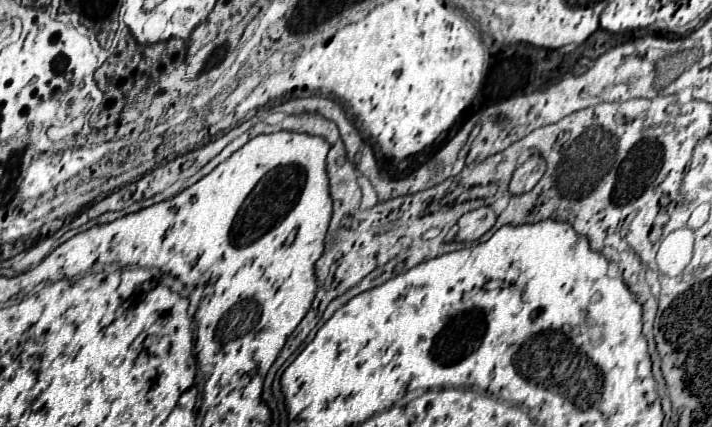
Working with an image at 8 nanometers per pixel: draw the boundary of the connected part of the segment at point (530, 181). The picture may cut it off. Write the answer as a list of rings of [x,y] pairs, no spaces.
[[[533,154],[527,162],[523,162],[515,170],[515,174],[511,178],[511,184],[509,184],[509,192],[511,194],[529,192],[541,180],[543,174],[545,174],[545,160],[539,154]]]

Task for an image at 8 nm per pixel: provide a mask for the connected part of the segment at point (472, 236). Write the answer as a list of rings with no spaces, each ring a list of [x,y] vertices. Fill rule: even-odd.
[[[483,206],[483,208],[477,208],[477,210],[471,210],[467,214],[463,214],[459,220],[457,220],[457,226],[459,226],[459,232],[455,236],[457,242],[471,242],[471,240],[477,240],[481,238],[497,220],[497,214],[493,212],[491,206]]]

